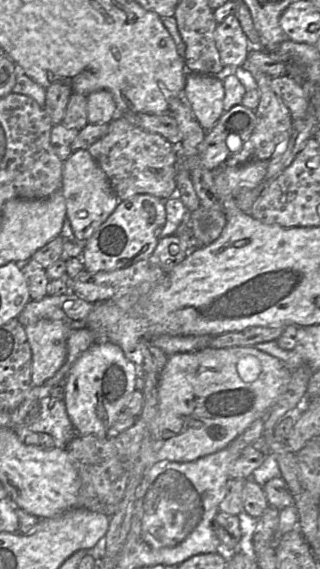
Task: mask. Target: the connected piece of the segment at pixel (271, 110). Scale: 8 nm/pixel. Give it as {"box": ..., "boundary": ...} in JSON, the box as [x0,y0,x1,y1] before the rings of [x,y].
{"box":[225,73,293,167],"boundary":[[[265,73],[252,74],[253,84],[259,90],[260,101],[255,109],[255,128],[239,151],[231,153],[225,161],[227,166],[236,167],[253,161],[269,160],[276,155],[290,137],[293,119],[287,106],[271,87],[272,77]]]}

